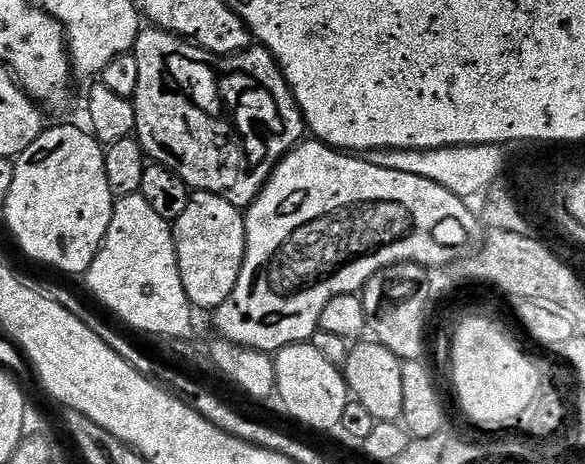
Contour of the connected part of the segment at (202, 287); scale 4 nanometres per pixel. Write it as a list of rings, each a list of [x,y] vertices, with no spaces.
[[[197,191],[190,196],[187,211],[183,211],[172,226],[179,275],[183,279],[183,291],[187,291],[189,304],[198,310],[216,311],[227,295],[235,291],[235,283],[243,267],[245,218],[242,210],[219,195]]]

